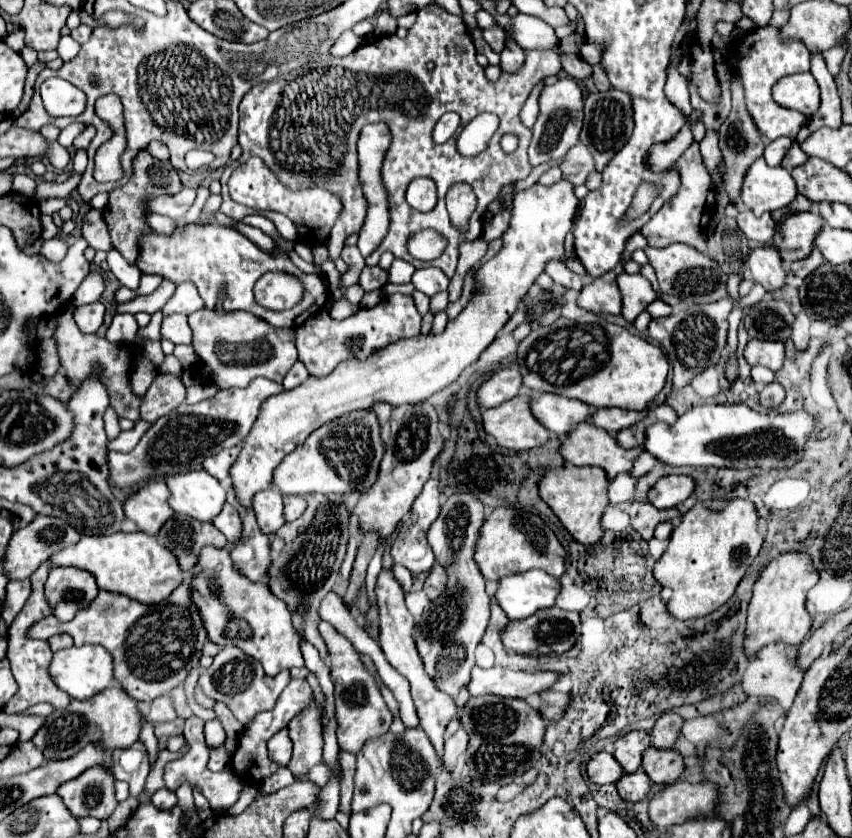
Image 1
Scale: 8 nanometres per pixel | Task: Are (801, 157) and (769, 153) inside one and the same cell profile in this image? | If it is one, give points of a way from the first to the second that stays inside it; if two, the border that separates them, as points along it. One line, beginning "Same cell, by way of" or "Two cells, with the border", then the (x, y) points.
Two cells, with the border (780, 165), (783, 158), (786, 156), (786, 153), (790, 150), (794, 140)

